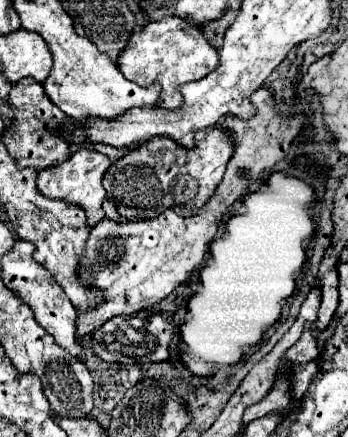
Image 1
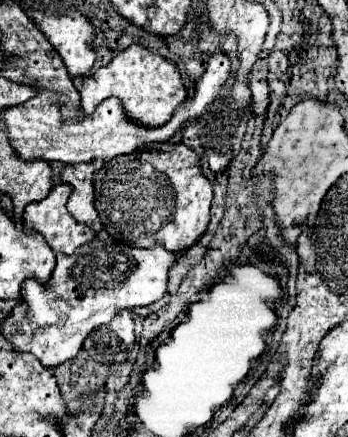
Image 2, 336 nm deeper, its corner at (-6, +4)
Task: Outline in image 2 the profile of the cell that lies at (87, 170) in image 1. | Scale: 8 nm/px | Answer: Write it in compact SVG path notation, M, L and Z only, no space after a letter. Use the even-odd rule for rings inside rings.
M64 183L60 185L54 185L50 195L38 203L30 203L26 209L24 209L24 231L36 231L40 233L46 243L52 247L54 253L64 253L64 255L72 255L80 245L84 243L90 243L94 239L94 231L86 225L80 225L74 221L74 217L68 213L66 209L66 203L68 203L68 197L70 197L70 191L72 187L66 187Z

